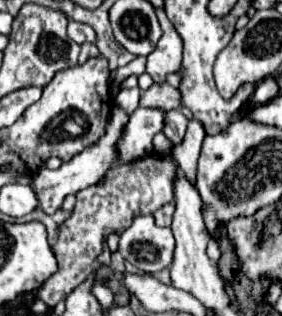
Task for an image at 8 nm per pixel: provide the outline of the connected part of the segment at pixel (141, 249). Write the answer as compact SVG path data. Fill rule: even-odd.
M151 214L135 218L131 226L121 232L119 252L145 274L169 268L173 250L175 238L171 228L159 228Z

